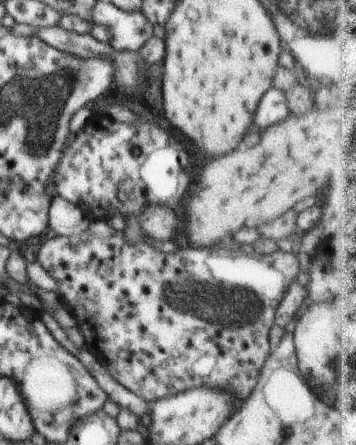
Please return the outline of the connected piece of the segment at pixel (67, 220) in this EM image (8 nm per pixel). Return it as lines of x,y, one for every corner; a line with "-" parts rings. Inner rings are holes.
57,196
48,211
50,227
57,236
78,236
89,227
90,220
77,204

